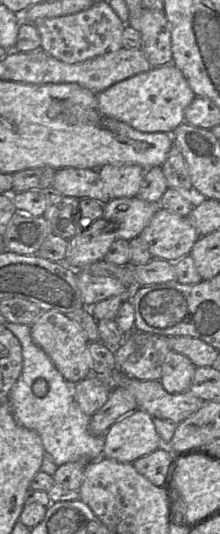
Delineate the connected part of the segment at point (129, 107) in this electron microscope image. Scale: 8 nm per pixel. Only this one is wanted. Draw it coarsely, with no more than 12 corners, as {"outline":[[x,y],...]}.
{"outline":[[173,63],[97,94],[140,132],[172,134],[196,97]]}

